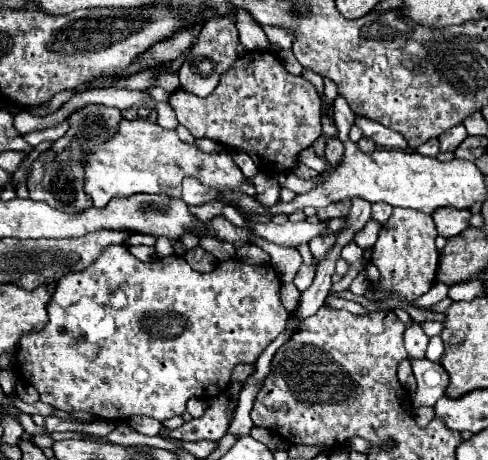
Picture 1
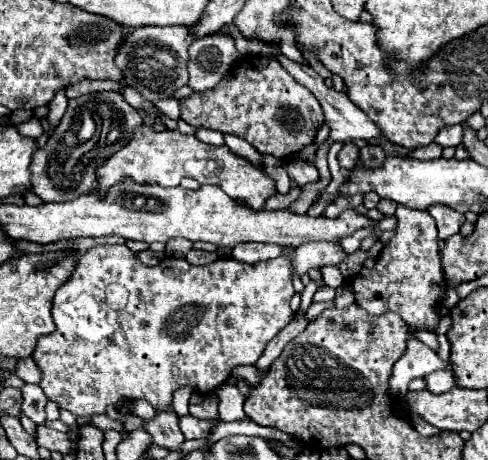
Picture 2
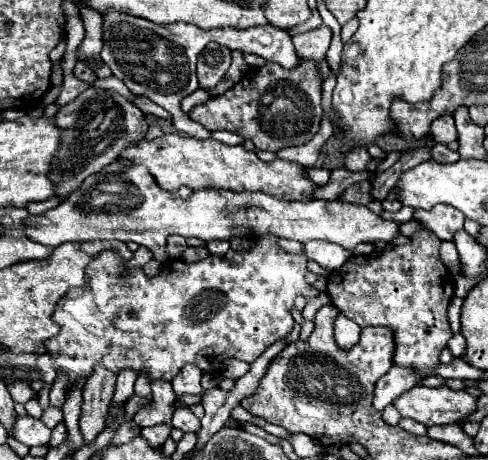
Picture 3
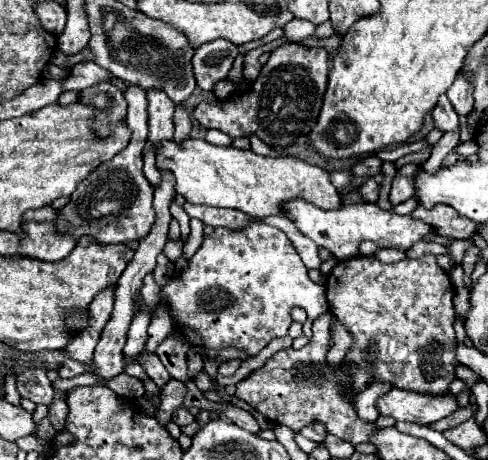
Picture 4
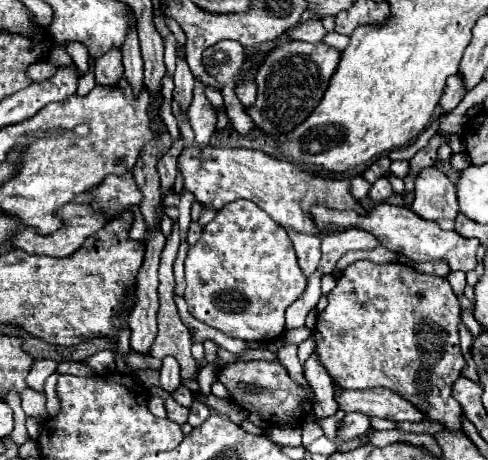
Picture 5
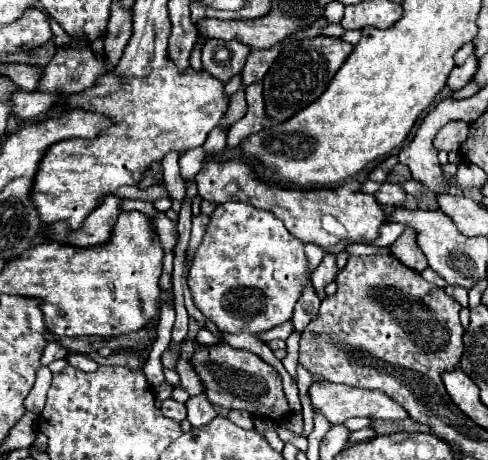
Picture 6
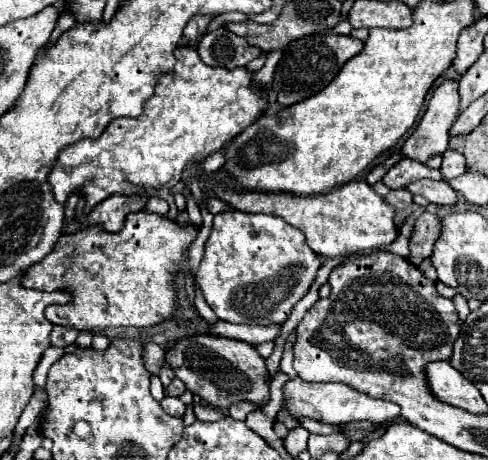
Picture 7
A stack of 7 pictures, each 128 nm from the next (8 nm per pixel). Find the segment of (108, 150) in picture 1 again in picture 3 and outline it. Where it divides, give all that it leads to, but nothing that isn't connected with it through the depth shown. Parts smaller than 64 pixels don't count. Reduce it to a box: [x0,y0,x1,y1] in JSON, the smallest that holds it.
[120,134,318,202]

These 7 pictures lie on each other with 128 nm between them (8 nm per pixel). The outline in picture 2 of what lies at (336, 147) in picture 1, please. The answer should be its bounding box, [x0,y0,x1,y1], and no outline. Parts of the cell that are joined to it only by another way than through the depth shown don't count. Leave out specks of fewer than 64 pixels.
[338,142,360,170]

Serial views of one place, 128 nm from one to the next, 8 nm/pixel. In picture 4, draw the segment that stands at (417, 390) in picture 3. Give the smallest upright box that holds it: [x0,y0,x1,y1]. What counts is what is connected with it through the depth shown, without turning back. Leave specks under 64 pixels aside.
[376,388,458,424]

